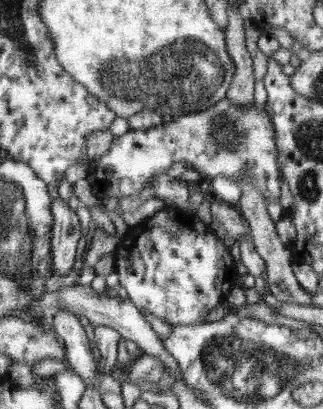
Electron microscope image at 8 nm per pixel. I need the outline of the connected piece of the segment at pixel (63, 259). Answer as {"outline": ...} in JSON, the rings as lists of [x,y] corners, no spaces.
{"outline":[[[60,196],[53,200],[52,214],[52,267],[58,278],[64,278],[76,263],[81,224],[77,212],[70,210],[68,201]]]}

